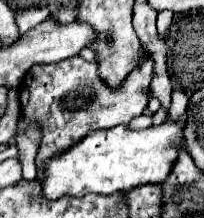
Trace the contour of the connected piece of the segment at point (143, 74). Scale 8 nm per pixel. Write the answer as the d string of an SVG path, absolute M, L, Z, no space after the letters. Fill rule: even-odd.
M80 55L64 59L60 63L36 63L32 65L32 69L26 73L22 85L20 85L20 105L22 105L22 117L26 123L34 121L40 131L42 131L42 141L36 153L36 169L38 169L38 177L36 181L42 185L44 181L44 165L52 159L58 157L60 153L66 153L72 145L76 145L78 141L82 141L90 131L96 129L110 129L122 123L130 123L134 117L142 115L148 99L152 95L150 91L150 83L152 83L152 75L154 75L154 59L150 55L146 55L136 67L134 71L122 81L120 87L108 87L100 75L98 75L98 65L90 63L86 59L82 59Z

